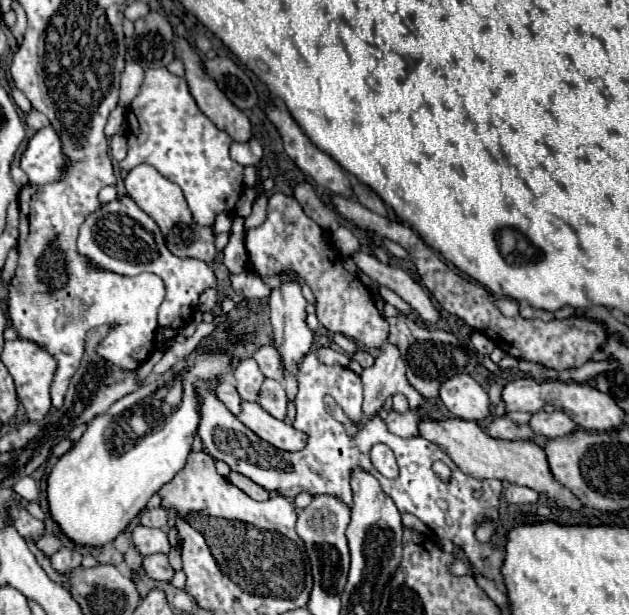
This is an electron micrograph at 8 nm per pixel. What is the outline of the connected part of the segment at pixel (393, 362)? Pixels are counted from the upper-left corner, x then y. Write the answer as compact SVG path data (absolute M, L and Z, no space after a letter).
M388 343L376 357L376 363L362 371L364 383L364 417L380 411L380 405L388 395L404 393L412 407L426 407L426 399L410 385L406 377L406 365L398 345Z

